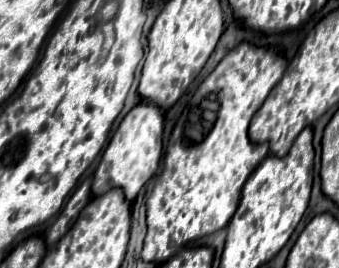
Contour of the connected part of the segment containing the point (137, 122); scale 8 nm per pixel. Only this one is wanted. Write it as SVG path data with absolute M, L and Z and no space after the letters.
M139 103L135 105L125 119L121 121L119 129L115 131L109 147L105 149L101 163L93 177L93 195L103 195L113 187L123 189L125 199L129 203L135 201L141 187L157 173L159 161L163 155L163 115L159 107L153 103Z

